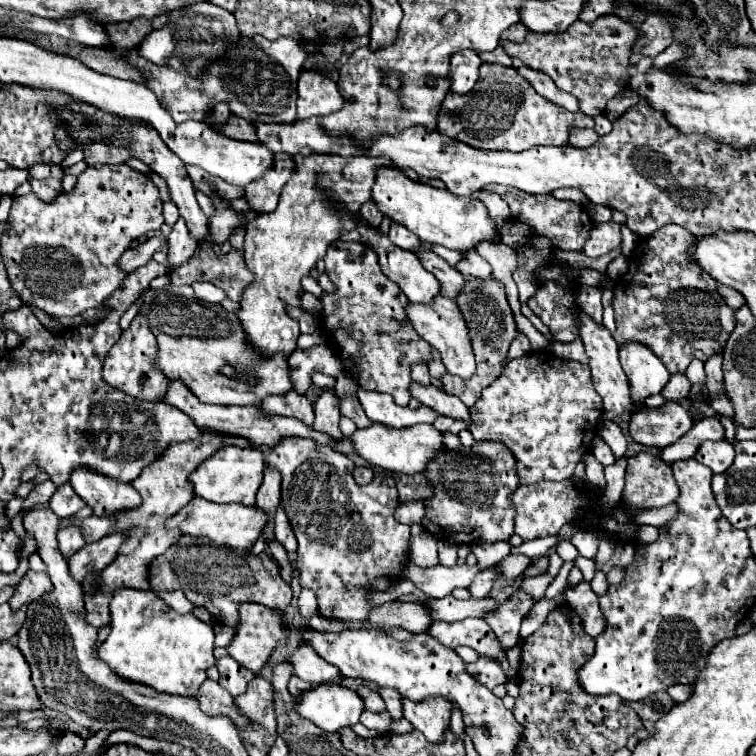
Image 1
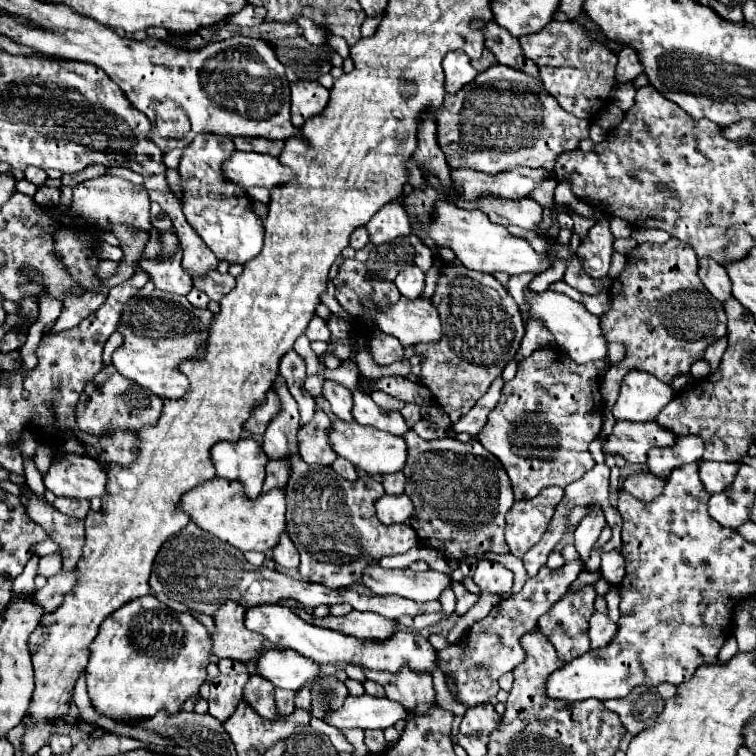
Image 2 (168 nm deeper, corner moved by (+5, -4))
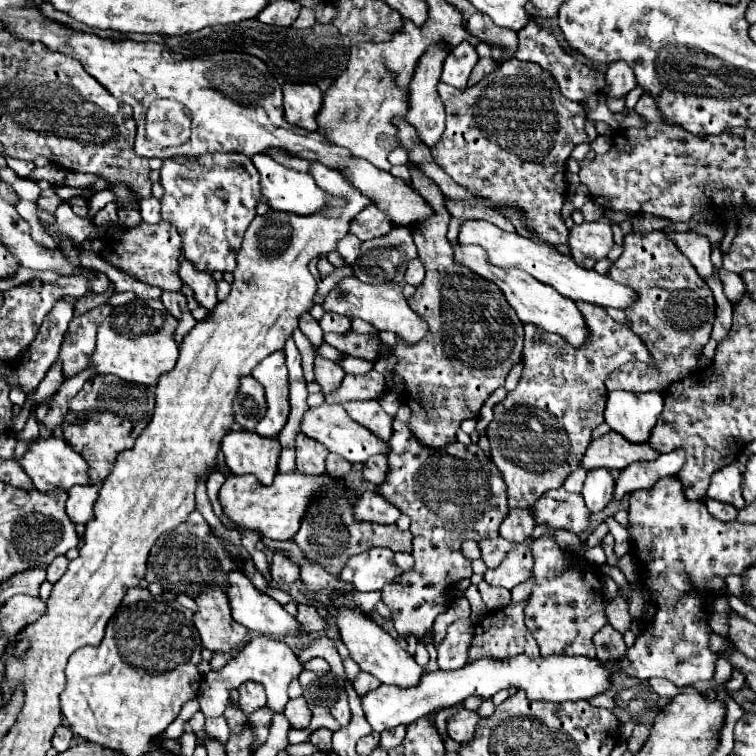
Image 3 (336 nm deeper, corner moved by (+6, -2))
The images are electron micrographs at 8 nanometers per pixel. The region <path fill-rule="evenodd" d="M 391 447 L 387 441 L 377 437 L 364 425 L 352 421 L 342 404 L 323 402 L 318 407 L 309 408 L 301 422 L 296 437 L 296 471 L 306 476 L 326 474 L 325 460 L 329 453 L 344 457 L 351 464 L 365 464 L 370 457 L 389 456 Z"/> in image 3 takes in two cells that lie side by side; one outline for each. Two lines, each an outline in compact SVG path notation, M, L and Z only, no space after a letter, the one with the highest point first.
M323 402L318 407L309 408L309 412L303 416L300 432L312 437L314 441L319 441L330 453L344 457L351 464L365 464L370 457L389 456L391 450L387 441L377 437L364 425L352 421L342 404Z
M299 432L296 437L296 471L306 476L326 474L325 460L329 453L319 441Z

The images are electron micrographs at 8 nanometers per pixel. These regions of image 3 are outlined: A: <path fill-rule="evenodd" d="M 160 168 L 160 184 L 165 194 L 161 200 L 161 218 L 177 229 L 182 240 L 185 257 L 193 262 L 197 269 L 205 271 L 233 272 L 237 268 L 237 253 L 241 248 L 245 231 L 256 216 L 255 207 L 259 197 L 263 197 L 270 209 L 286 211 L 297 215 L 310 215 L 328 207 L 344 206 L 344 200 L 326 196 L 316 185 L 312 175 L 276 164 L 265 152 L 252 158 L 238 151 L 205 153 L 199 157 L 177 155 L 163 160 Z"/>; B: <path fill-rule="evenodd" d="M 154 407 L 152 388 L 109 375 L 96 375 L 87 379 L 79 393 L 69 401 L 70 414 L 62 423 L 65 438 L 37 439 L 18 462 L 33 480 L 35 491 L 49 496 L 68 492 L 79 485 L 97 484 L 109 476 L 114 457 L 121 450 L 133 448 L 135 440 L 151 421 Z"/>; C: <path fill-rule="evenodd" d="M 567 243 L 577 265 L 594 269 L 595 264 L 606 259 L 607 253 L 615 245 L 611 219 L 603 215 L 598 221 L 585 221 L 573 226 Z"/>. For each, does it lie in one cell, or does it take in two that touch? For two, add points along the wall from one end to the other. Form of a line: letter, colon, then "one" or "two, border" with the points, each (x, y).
A: two, border (251, 158), (250, 161), (259, 175), (259, 188), (262, 196)
B: two, border (63, 439), (87, 462), (90, 483)
C: one

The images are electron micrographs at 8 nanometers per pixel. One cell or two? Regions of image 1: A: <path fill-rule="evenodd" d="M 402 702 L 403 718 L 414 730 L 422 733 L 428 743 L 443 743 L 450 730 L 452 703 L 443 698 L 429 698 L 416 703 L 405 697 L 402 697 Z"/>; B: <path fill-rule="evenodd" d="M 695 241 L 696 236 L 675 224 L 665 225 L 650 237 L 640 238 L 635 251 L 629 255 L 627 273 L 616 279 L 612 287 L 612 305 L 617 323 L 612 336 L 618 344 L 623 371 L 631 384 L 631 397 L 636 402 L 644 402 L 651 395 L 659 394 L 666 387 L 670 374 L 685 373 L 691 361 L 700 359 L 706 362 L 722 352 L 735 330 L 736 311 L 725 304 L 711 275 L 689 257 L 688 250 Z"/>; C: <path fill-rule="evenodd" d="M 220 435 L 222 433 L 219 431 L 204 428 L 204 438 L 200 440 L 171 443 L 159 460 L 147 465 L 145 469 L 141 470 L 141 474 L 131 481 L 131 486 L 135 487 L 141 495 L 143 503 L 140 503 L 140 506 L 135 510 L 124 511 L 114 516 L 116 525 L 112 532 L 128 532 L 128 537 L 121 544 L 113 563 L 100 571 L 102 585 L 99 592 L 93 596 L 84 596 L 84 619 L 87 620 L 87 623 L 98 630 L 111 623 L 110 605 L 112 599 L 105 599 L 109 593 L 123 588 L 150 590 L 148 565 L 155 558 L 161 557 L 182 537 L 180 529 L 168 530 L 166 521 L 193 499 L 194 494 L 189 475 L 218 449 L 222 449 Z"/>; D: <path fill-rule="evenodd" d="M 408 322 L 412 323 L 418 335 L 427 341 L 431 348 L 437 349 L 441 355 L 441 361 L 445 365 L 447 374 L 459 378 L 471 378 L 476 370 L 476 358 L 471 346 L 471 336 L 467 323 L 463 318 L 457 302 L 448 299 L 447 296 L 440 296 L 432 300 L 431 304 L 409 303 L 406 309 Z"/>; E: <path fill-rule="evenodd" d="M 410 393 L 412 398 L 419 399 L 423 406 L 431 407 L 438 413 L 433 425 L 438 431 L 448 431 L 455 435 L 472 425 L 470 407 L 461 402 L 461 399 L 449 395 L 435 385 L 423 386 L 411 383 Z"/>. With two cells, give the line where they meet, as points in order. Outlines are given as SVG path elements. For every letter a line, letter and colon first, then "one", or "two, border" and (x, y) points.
A: one
B: two, border (618, 346), (626, 340), (641, 342), (654, 352), (670, 373)
C: one
D: one
E: two, border (438, 415), (441, 414), (462, 421), (467, 426)

